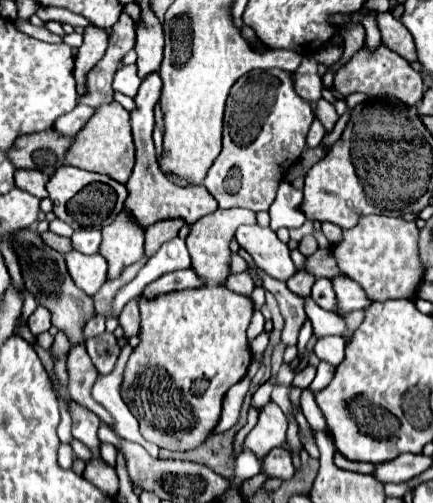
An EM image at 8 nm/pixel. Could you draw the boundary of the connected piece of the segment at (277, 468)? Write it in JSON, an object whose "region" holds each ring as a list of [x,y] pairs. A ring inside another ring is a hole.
{"region":[[[278,448],[272,450],[264,462],[262,462],[262,470],[272,476],[272,478],[282,478],[288,480],[294,476],[294,464],[292,464],[292,454],[286,448]]]}

